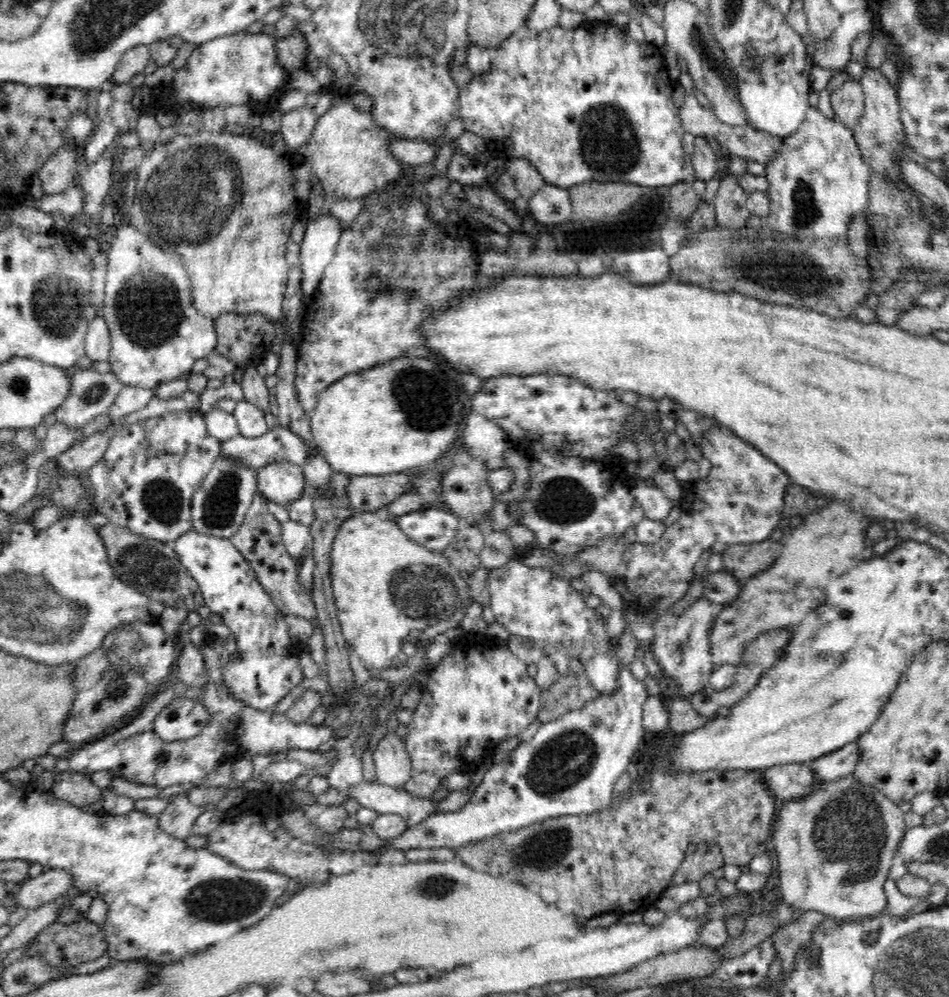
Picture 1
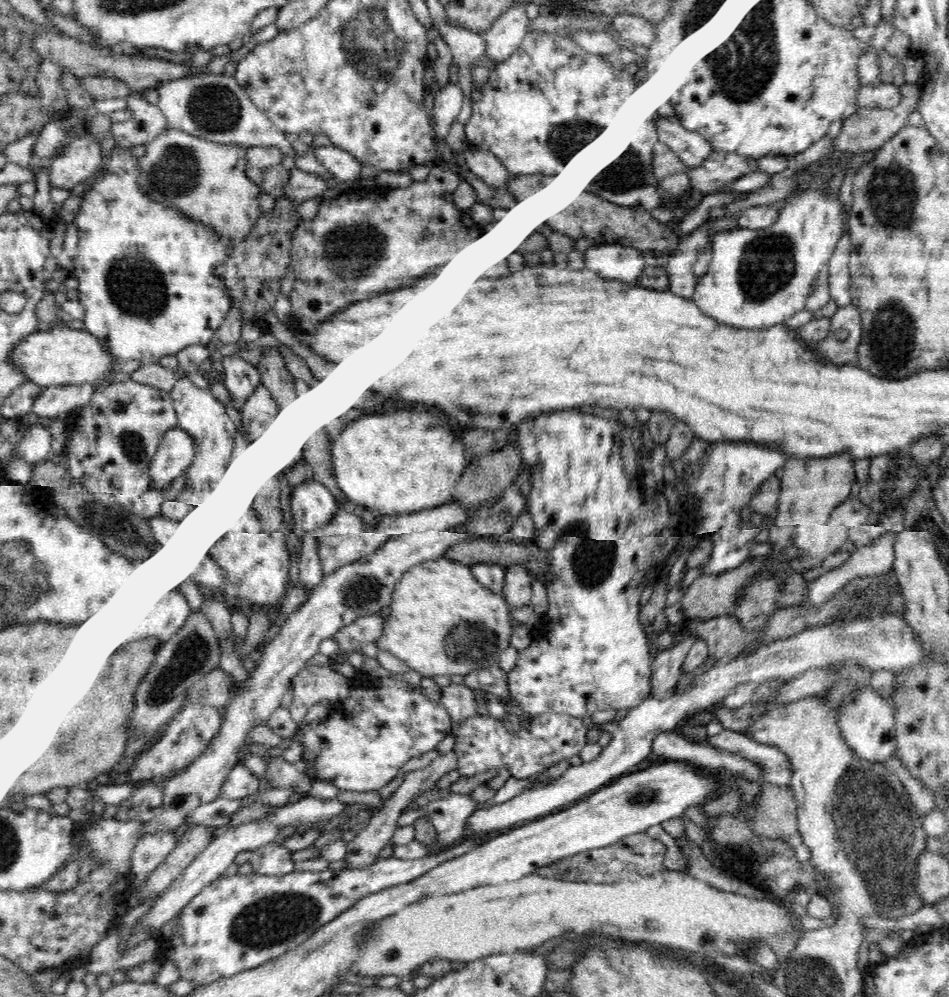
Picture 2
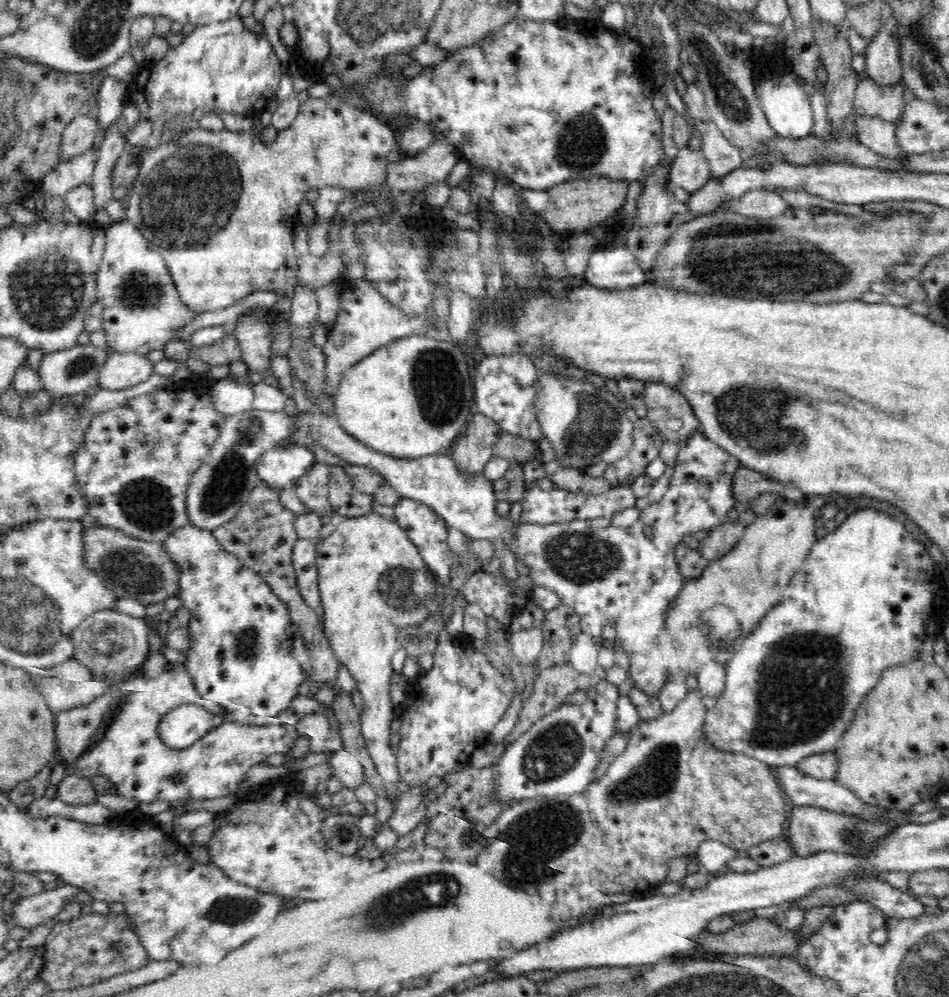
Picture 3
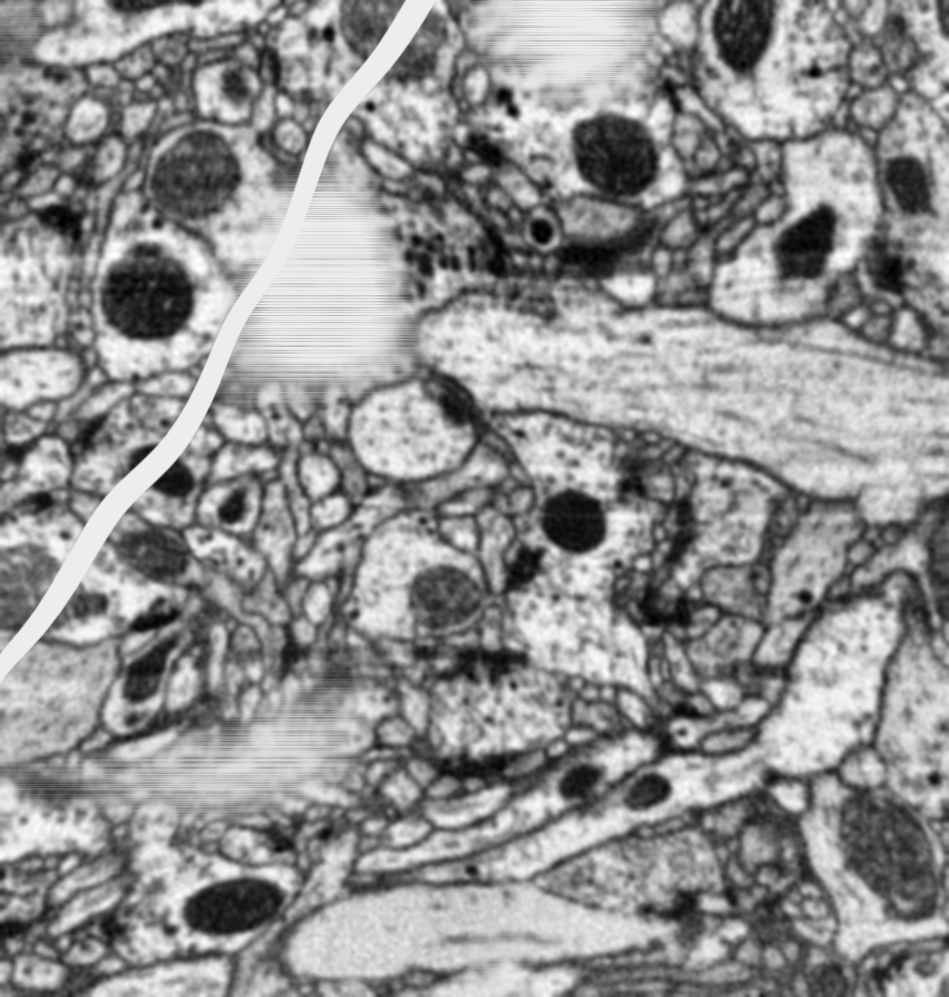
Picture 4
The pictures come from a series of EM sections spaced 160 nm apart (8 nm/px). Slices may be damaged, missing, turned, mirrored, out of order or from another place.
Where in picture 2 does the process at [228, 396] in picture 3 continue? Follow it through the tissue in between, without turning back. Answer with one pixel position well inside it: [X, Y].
[253, 552]

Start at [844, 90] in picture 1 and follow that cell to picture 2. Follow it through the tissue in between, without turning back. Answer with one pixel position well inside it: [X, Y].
[865, 132]

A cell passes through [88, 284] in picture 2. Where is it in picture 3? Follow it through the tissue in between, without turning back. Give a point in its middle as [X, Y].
[143, 313]

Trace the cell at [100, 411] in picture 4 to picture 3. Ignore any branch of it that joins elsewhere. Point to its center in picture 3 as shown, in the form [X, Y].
[118, 370]

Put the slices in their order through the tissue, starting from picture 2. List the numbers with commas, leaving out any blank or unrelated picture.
2, 4, 1, 3

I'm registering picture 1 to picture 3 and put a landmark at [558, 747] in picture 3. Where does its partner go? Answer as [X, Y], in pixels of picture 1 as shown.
[567, 752]

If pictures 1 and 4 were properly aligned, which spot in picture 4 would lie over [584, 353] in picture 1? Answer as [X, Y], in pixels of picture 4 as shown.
[578, 374]

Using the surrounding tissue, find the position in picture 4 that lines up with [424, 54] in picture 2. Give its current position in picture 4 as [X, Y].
[450, 52]

